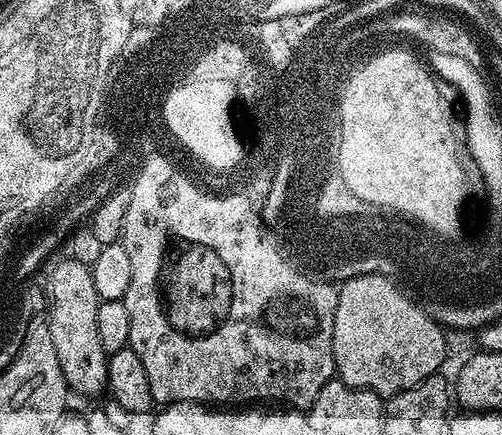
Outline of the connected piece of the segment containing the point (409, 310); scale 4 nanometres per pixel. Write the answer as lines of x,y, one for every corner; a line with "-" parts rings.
360,275
356,279
345,279
338,287
338,309
334,313
332,352
336,375
346,385
372,391
381,397
396,395
418,385
418,381
426,381
426,377
437,374
448,351
448,343
444,340
445,328
394,284
391,278
382,275

